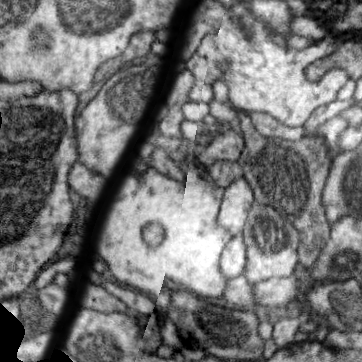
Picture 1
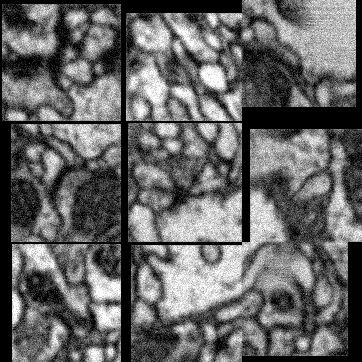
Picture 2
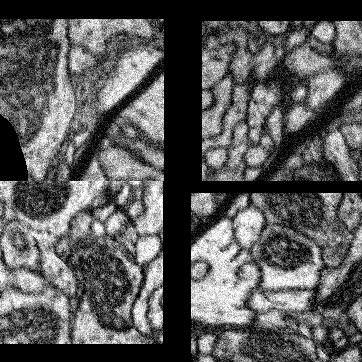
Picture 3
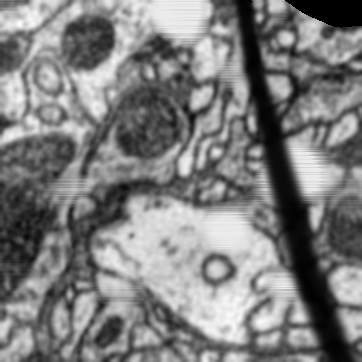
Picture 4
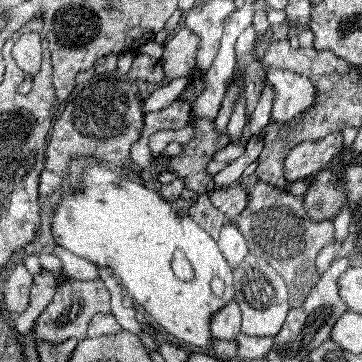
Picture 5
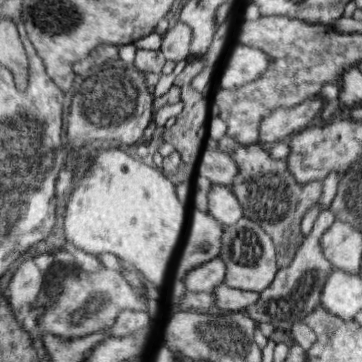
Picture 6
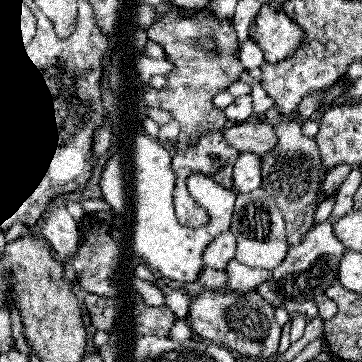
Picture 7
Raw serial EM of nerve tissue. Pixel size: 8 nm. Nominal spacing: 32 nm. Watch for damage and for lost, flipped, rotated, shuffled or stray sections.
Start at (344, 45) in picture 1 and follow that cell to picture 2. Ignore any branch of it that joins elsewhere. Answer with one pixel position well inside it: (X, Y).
(33, 84)

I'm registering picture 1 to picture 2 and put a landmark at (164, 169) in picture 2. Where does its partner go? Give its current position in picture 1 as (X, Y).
(213, 135)

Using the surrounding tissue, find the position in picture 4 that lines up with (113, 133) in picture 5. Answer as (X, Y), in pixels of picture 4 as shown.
(164, 145)

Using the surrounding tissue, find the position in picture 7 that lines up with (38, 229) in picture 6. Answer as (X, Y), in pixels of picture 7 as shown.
(73, 182)

